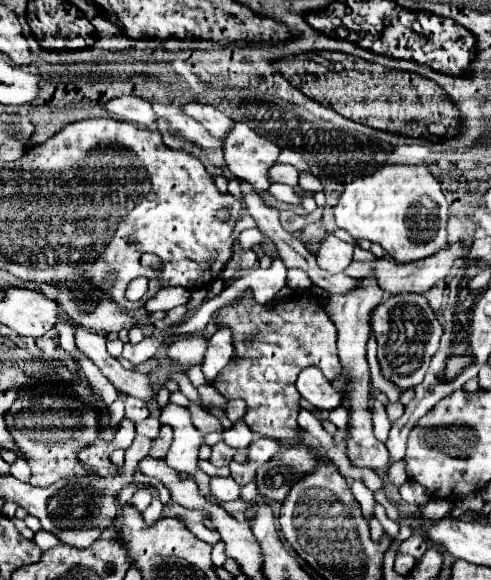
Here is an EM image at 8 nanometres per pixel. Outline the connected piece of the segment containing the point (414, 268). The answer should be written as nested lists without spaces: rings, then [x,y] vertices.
[[[452,244],[440,252],[436,252],[430,258],[424,258],[420,262],[410,262],[410,264],[396,264],[392,260],[372,260],[372,262],[356,262],[352,260],[350,266],[344,270],[346,276],[354,278],[354,280],[362,280],[362,278],[370,278],[374,276],[378,286],[382,290],[386,290],[386,294],[406,294],[406,292],[414,292],[414,294],[422,294],[426,290],[430,290],[436,282],[440,282],[442,278],[446,278],[454,266],[456,260],[460,260],[464,256],[466,248],[462,244]]]

